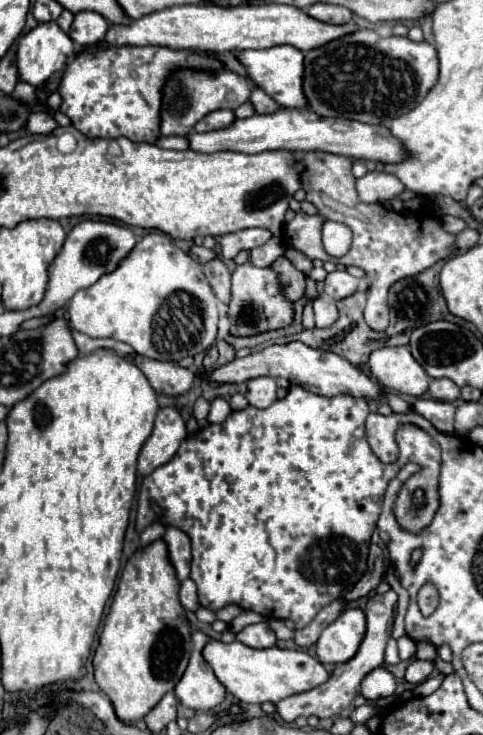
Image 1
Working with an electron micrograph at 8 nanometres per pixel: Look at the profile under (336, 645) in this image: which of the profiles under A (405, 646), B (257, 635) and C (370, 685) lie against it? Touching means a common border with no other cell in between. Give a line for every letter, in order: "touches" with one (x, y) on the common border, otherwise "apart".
A: apart
B: apart
C: apart

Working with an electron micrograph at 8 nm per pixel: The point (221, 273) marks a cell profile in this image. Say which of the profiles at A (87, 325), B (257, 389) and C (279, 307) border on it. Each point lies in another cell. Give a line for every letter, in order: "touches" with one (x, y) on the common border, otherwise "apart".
A: touches (209, 285)
B: apart
C: touches (230, 290)

